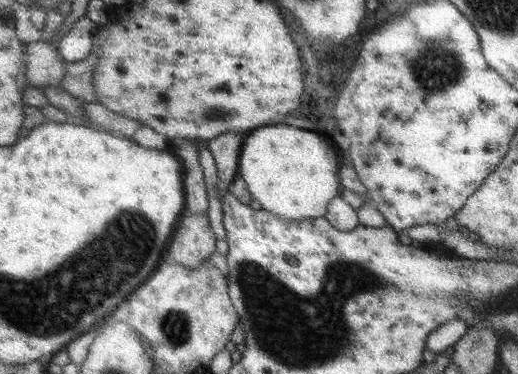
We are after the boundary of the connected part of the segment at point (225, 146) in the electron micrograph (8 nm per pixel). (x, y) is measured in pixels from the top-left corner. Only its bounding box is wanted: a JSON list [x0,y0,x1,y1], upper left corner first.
[204,132,244,201]

